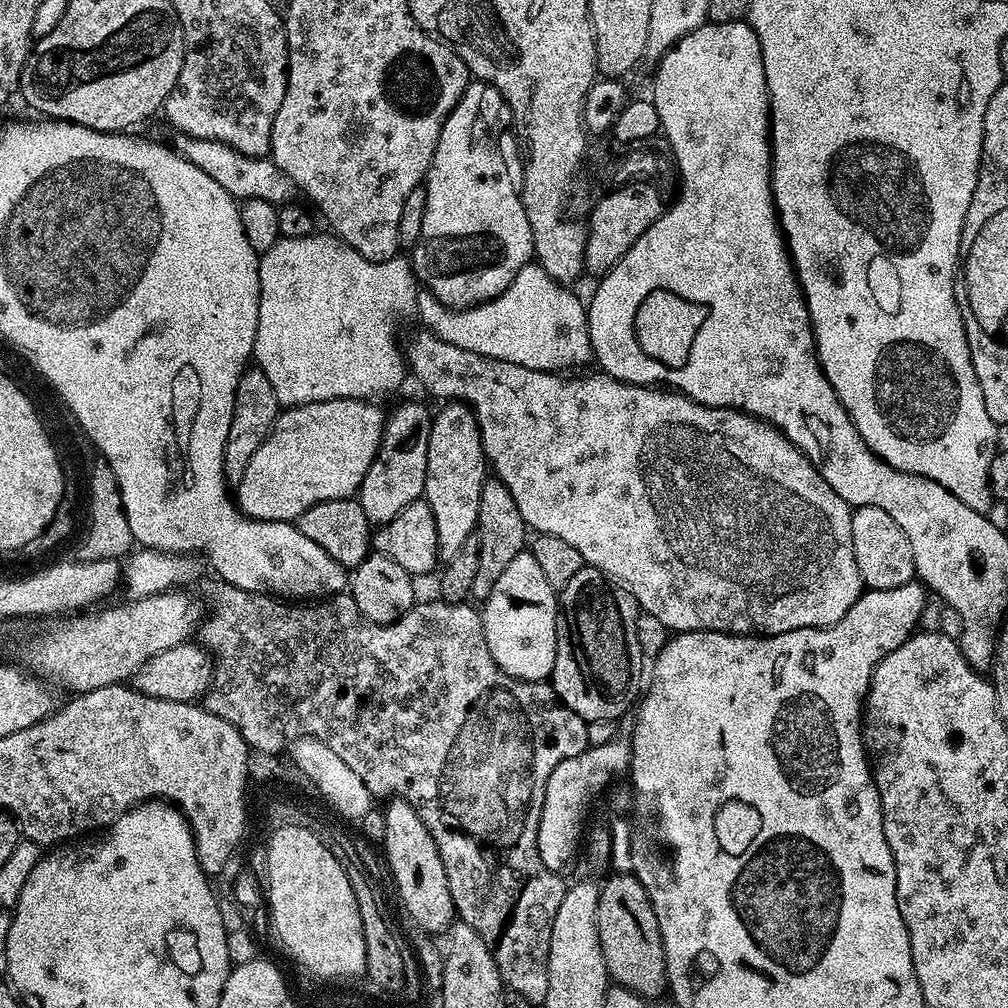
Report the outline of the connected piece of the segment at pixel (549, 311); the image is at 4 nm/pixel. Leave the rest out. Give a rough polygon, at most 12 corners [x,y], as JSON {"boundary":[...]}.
{"boundary":[[539,262],[493,300],[417,294],[442,342],[559,373],[593,359],[585,301]]}

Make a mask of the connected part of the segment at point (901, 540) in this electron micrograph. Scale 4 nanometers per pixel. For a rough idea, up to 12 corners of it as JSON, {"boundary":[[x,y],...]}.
{"boundary":[[878,506],[852,514],[865,589],[913,583],[914,550]]}

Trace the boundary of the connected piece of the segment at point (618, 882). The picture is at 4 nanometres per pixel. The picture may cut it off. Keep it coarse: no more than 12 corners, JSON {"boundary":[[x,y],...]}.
{"boundary":[[631,871],[600,884],[596,925],[609,977],[665,995],[658,918]]}

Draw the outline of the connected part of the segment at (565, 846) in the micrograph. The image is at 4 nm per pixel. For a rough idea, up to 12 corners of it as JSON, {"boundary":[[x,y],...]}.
{"boundary":[[617,734],[554,766],[536,849],[568,878],[588,807],[632,767]]}

